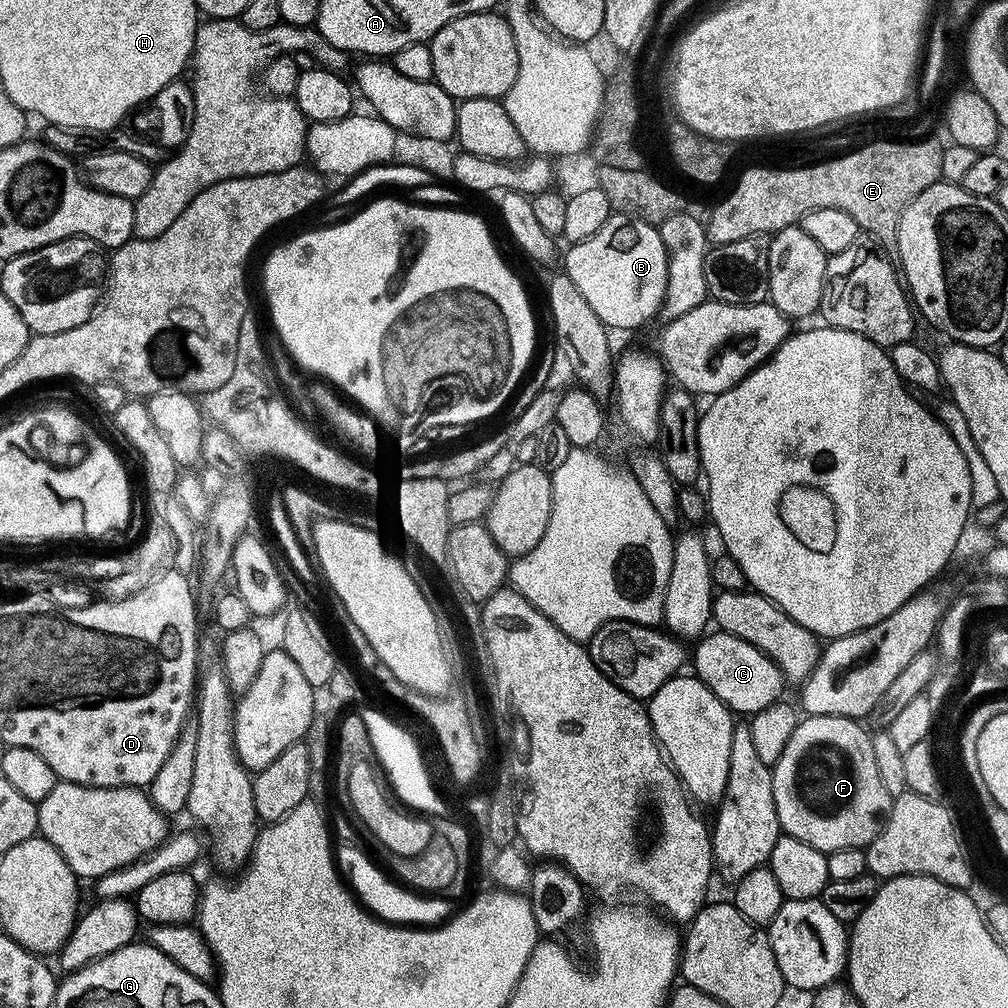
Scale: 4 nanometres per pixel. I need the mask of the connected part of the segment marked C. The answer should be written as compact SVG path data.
M709 631L695 641L696 653L691 653L694 675L715 694L733 713L766 710L766 706L781 699L780 691L786 683L778 666L766 654L759 652L750 642L729 632Z

